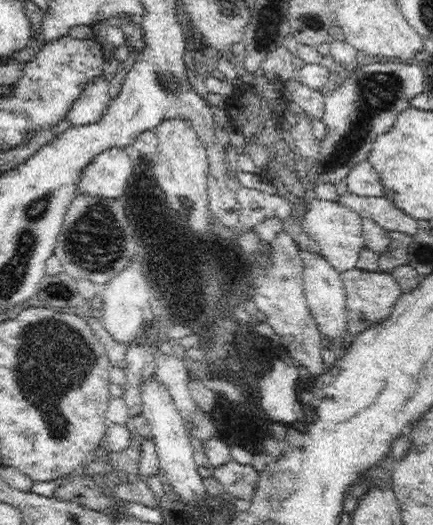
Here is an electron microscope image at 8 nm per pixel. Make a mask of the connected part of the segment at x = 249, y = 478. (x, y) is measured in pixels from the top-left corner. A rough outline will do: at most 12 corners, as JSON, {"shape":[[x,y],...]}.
{"shape":[[233,460],[214,469],[224,492],[252,502],[260,474]]}

